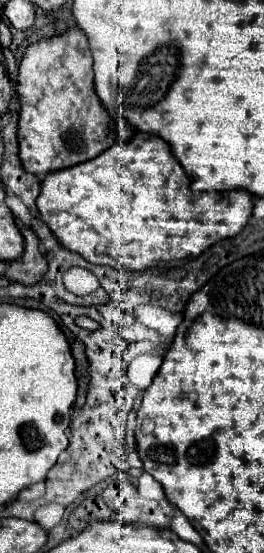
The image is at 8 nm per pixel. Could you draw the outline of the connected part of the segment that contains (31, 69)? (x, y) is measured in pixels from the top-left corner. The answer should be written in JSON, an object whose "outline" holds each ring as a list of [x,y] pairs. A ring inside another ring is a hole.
{"outline":[[[79,28],[67,30],[63,36],[47,38],[31,44],[19,64],[17,74],[17,96],[21,102],[17,140],[19,140],[19,160],[25,172],[49,174],[75,164],[87,162],[111,146],[109,140],[109,112],[101,106],[93,88],[93,58]]]}

